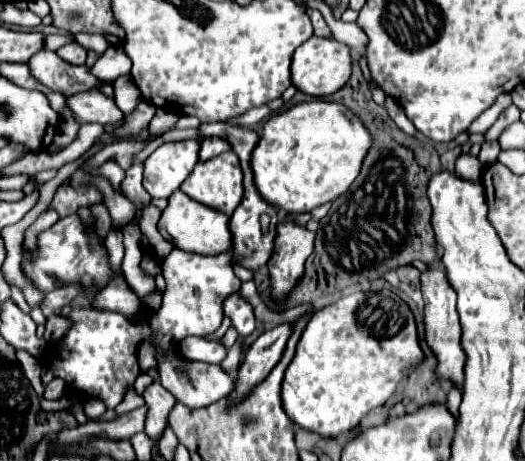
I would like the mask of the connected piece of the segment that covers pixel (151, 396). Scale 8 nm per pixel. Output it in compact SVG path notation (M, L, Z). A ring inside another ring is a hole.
M158 382L150 384L145 389L143 398L149 408L144 432L150 438L156 438L156 436L160 436L164 432L166 422L168 422L168 414L172 412L172 406L176 404L176 398L168 390L164 390Z

